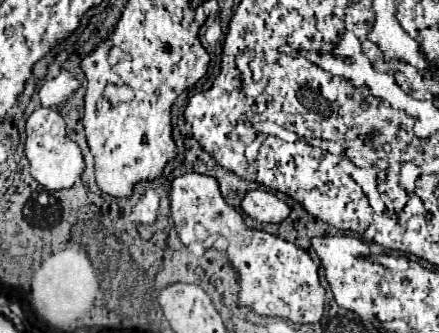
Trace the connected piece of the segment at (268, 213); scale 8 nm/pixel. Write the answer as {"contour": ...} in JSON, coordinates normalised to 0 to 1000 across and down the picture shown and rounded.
{"contour":[[[565,574],[547,604],[551,634],[592,670],[638,670],[656,652],[661,622],[615,574]]]}

